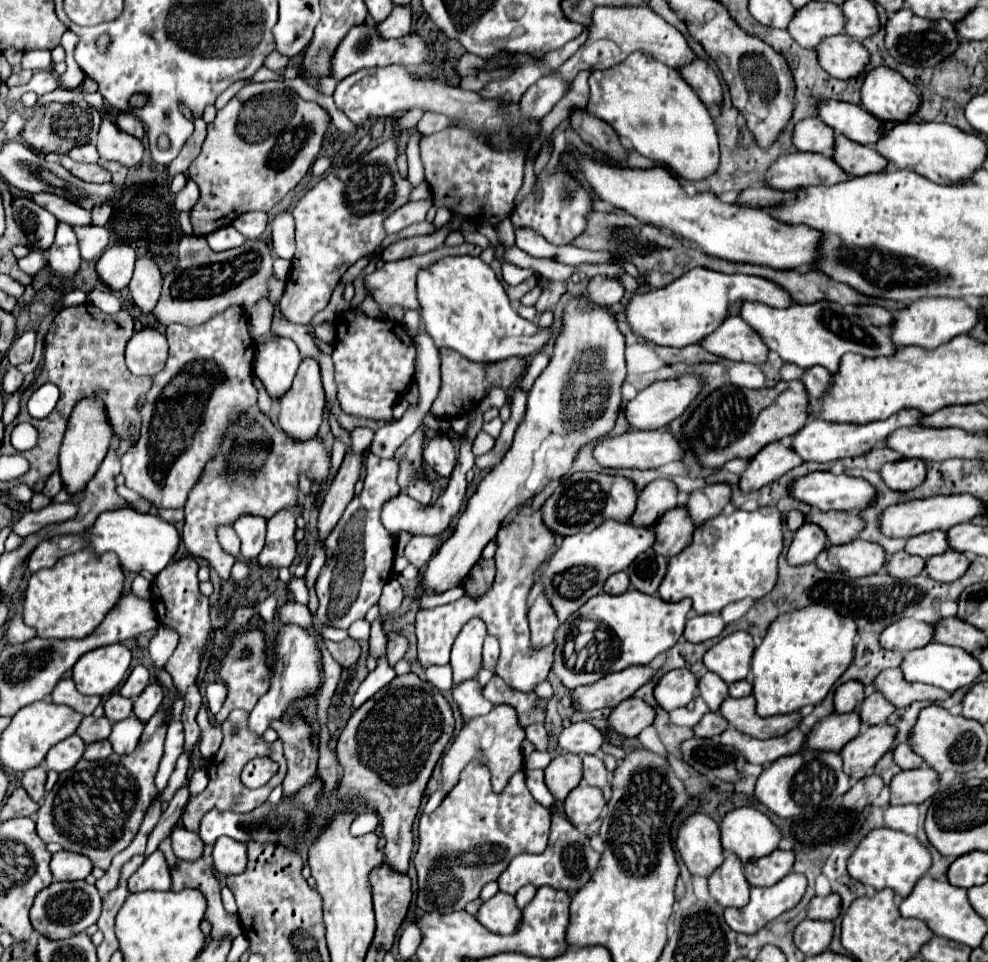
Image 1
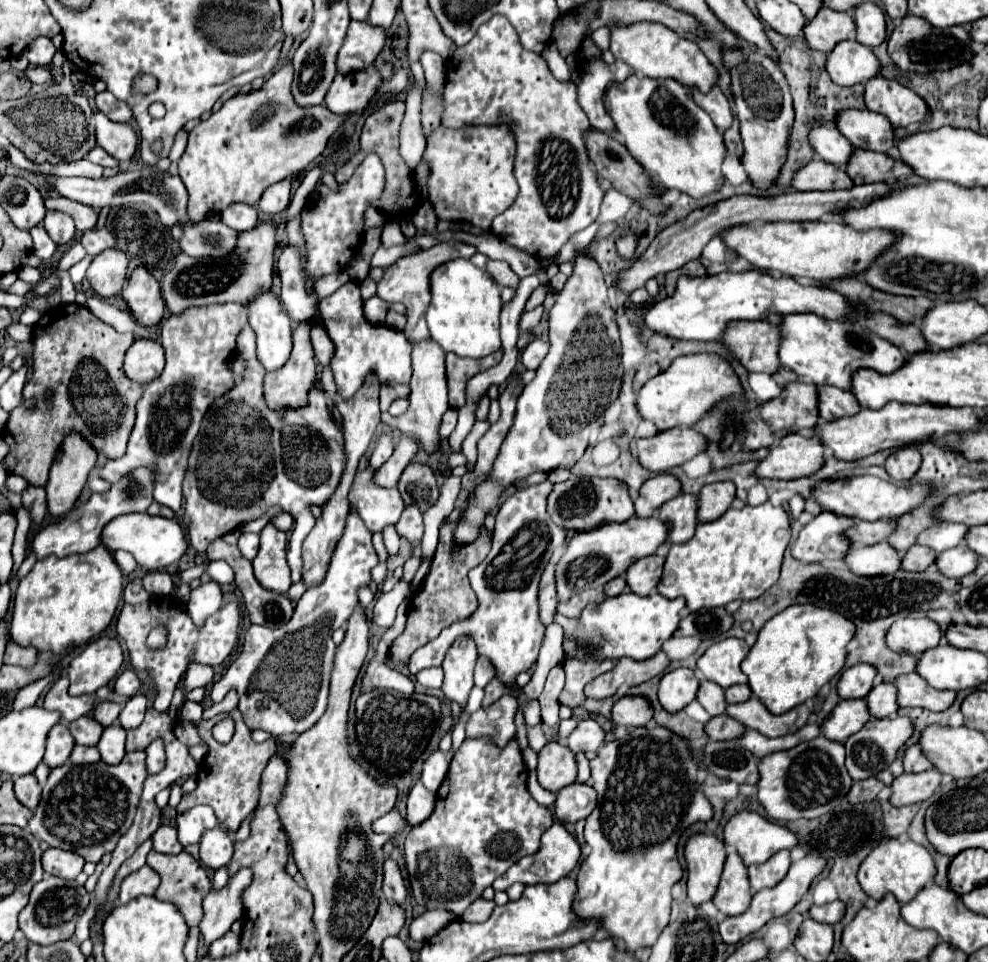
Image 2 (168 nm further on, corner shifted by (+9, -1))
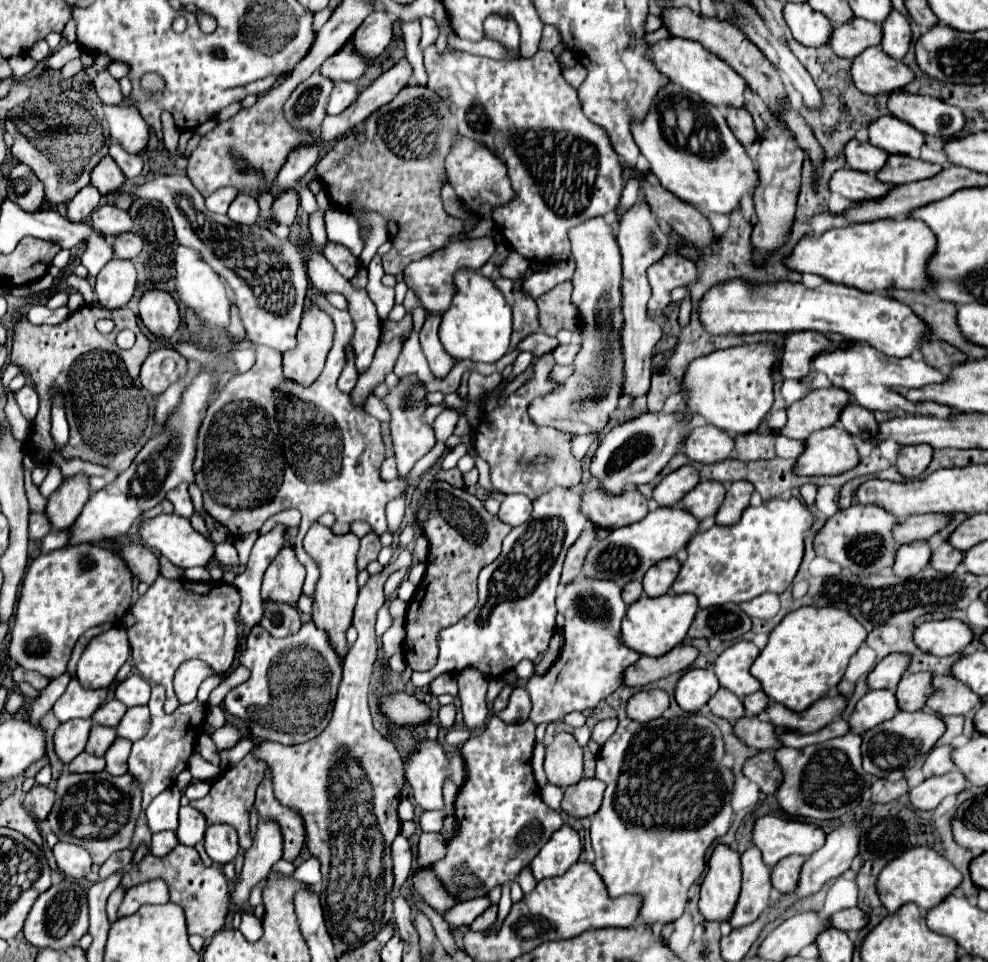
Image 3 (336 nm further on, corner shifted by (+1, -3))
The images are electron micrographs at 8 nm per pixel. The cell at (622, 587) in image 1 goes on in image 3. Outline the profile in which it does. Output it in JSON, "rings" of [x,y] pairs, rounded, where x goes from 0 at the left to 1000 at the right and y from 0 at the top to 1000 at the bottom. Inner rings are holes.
{"rings":[[[638,605],[638,607],[634,607],[632,613],[630,613],[630,622],[632,622],[632,626],[634,626],[636,630],[642,628],[648,620],[650,620],[650,605]]]}

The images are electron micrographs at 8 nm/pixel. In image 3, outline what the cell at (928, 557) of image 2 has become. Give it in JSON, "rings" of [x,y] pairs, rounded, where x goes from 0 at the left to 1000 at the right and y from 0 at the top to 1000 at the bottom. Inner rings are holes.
{"rings":[[[953,565],[951,570],[945,572],[945,578],[943,578],[943,590],[962,597],[962,595],[966,595],[966,593],[972,588],[974,578],[976,578],[976,574],[964,570],[962,565]]]}

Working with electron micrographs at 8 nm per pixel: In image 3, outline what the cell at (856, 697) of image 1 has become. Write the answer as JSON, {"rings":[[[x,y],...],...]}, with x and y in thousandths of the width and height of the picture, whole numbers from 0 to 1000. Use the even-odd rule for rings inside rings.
{"rings":[[[903,678],[897,682],[893,688],[887,690],[887,694],[879,701],[879,713],[881,717],[891,717],[891,715],[907,715],[911,705],[917,701],[921,692],[921,682],[915,678]]]}

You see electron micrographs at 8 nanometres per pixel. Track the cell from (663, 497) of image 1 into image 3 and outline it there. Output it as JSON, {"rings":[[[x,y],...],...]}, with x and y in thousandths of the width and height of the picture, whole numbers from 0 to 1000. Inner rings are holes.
{"rings":[[[694,482],[686,486],[684,491],[676,493],[664,507],[662,507],[662,520],[668,526],[684,526],[704,503],[709,501],[709,493],[702,484]]]}

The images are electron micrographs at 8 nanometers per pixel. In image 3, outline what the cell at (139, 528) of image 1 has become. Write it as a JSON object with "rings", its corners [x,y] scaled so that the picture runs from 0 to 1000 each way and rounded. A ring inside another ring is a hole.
{"rings":[[[164,534],[152,541],[144,541],[142,538],[142,557],[146,561],[146,565],[150,565],[154,572],[166,576],[176,588],[180,590],[192,590],[192,588],[211,588],[211,584],[217,580],[217,570],[219,565],[215,561],[211,561],[209,557],[204,557],[202,553],[198,553],[192,547],[190,538],[184,538],[180,534]]]}

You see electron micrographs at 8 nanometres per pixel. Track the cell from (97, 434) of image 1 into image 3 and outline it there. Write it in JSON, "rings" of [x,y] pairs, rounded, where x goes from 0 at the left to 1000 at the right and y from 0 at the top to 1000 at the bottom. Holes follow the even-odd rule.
{"rings":[[[87,493],[67,497],[47,524],[47,538],[51,541],[53,551],[69,551],[81,536],[89,518],[91,507]]]}

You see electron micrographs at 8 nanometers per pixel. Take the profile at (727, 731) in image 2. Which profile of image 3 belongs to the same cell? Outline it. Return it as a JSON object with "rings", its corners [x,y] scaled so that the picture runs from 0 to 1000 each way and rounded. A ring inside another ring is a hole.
{"rings":[[[753,744],[743,753],[743,761],[749,769],[753,769],[757,775],[765,780],[777,780],[777,778],[789,778],[785,755],[779,751],[769,748],[767,744]]]}

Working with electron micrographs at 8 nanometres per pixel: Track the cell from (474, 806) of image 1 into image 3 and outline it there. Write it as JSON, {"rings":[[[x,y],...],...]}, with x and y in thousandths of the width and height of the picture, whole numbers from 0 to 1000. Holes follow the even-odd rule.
{"rings":[[[502,742],[496,744],[492,759],[484,765],[478,765],[468,775],[468,786],[474,796],[474,811],[466,819],[462,830],[462,850],[466,857],[464,867],[453,875],[451,892],[441,896],[437,904],[449,917],[451,925],[466,936],[492,931],[500,921],[516,917],[524,911],[524,906],[536,898],[536,894],[547,886],[547,881],[555,875],[559,865],[563,865],[571,854],[567,844],[555,840],[547,830],[547,819],[540,811],[536,788],[540,778],[540,751],[532,748],[528,753],[512,753]]]}

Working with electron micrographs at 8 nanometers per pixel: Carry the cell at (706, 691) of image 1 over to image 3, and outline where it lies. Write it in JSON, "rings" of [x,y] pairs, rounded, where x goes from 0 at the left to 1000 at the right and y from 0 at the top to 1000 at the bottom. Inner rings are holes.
{"rings":[[[729,715],[719,726],[717,736],[719,736],[719,740],[723,744],[729,744],[729,746],[733,746],[737,751],[745,751],[745,748],[749,748],[755,742],[751,728],[745,721],[741,721],[739,717],[735,717],[735,715]]]}

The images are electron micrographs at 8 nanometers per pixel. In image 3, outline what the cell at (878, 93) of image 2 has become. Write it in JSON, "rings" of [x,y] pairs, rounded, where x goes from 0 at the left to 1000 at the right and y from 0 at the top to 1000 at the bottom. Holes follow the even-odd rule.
{"rings":[[[905,96],[901,98],[899,112],[907,123],[923,129],[927,135],[957,146],[968,141],[978,129],[978,121],[974,121],[972,112],[943,100]]]}

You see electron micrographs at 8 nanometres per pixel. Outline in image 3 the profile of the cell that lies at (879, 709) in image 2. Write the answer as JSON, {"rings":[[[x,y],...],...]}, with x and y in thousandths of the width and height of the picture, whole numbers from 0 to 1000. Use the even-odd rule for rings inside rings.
{"rings":[[[943,699],[917,701],[911,707],[909,715],[907,715],[911,738],[917,738],[917,740],[933,738],[937,728],[939,728],[939,723],[943,723],[947,719],[947,715],[943,711],[943,705],[945,705]]]}

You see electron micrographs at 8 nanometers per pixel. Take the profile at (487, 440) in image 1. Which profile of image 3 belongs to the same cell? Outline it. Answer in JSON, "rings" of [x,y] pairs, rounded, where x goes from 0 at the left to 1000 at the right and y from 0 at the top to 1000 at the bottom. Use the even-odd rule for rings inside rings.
{"rings":[[[551,368],[540,380],[540,393],[522,407],[508,414],[498,428],[490,428],[486,432],[486,441],[478,449],[482,472],[496,482],[498,503],[510,514],[530,514],[536,520],[543,520],[563,505],[581,507],[587,503],[589,486],[579,472],[579,453],[557,443],[543,443],[534,432],[536,418],[545,412],[553,412],[563,403],[563,399],[557,397],[561,378],[561,370]],[[545,474],[555,474],[555,480],[543,482],[540,476]]]}

